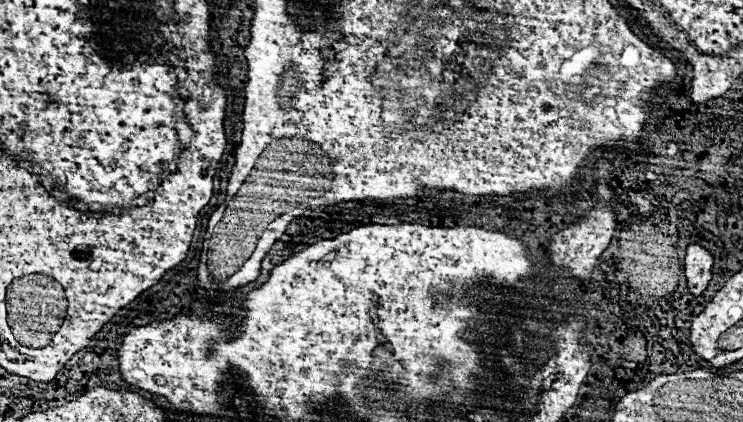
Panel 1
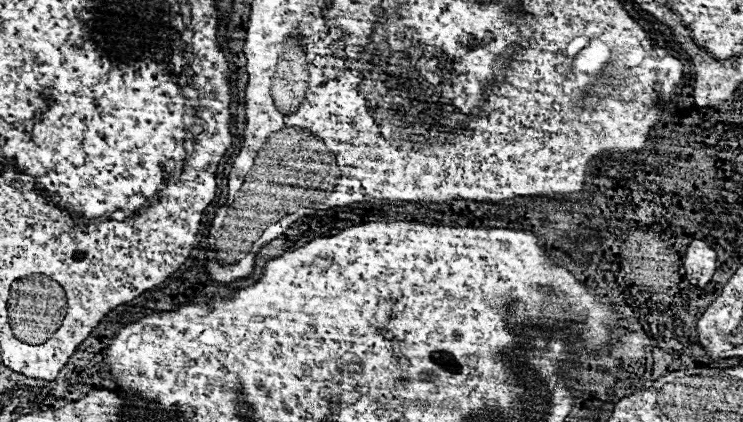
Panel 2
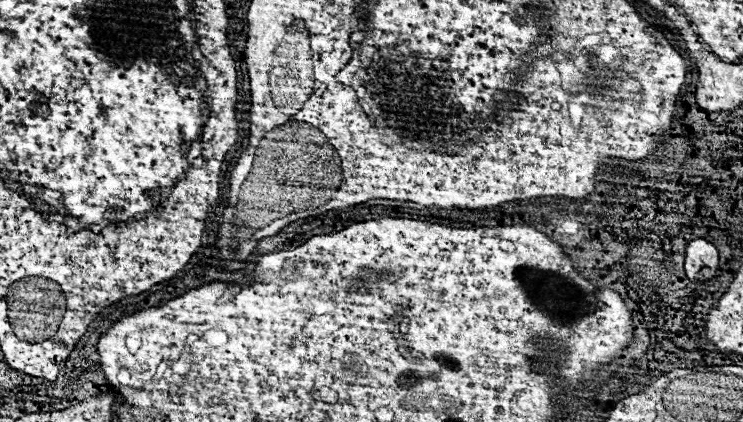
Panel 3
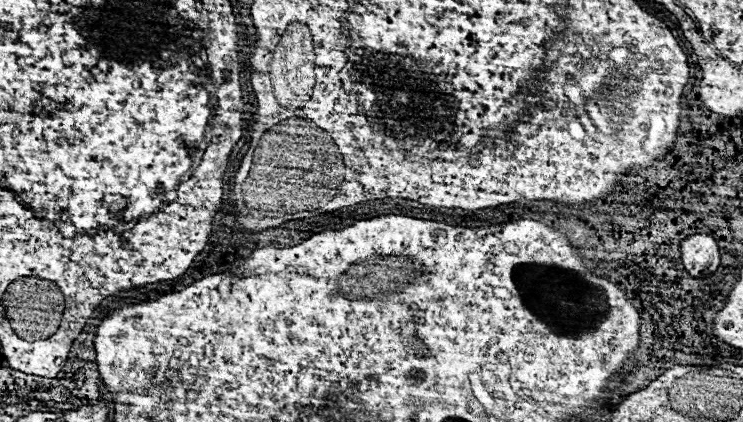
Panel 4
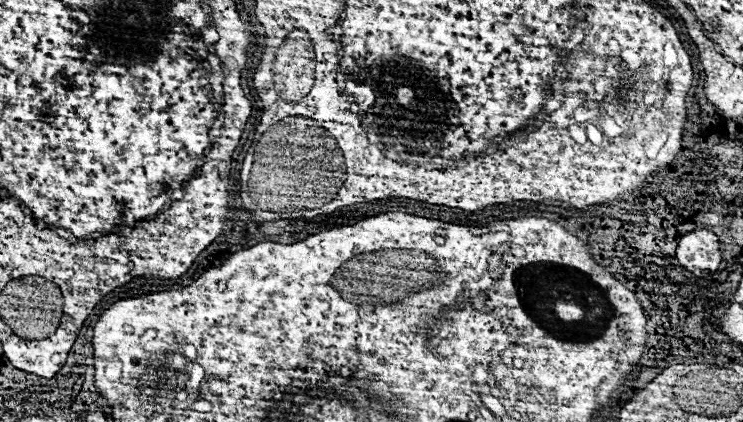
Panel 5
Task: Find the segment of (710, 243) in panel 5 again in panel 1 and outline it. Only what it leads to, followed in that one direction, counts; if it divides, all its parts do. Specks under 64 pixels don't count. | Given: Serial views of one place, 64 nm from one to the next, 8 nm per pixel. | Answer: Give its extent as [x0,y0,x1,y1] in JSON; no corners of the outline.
[684,244,712,296]

